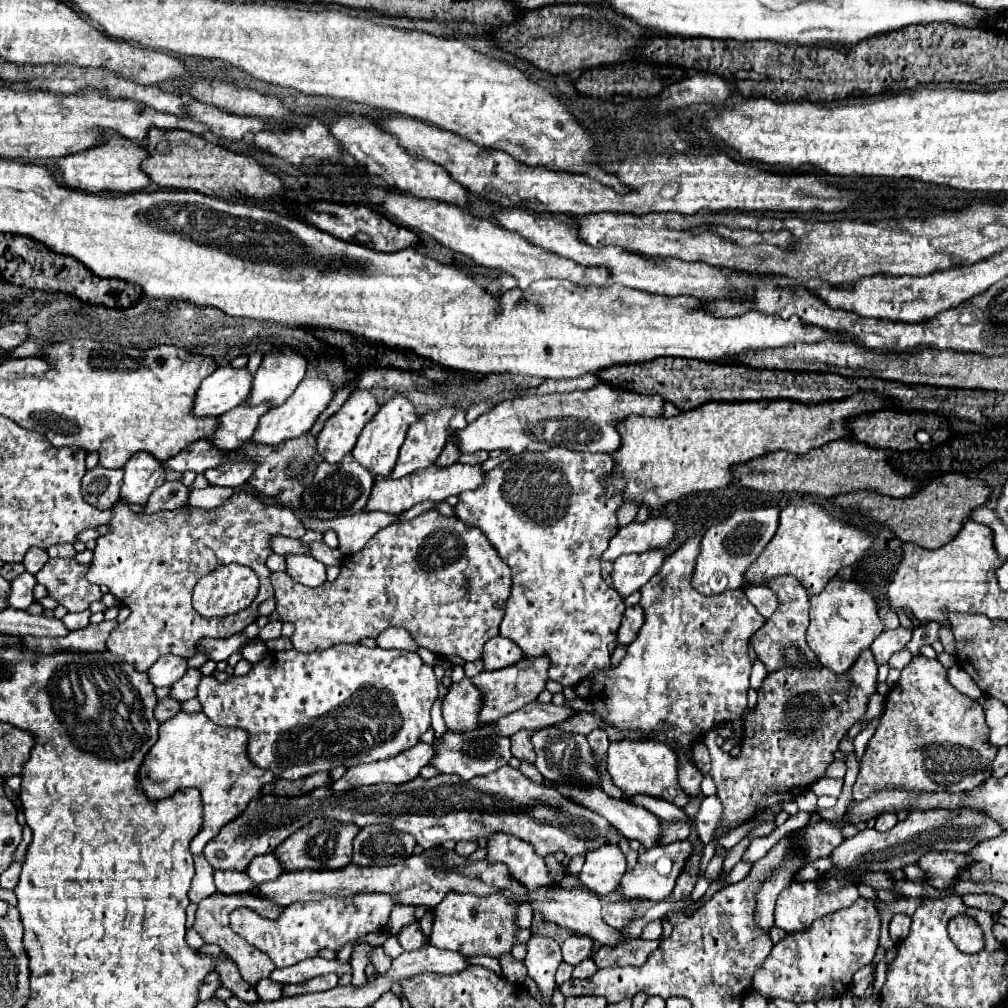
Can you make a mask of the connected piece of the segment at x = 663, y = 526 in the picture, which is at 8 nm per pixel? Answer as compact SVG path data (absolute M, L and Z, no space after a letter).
M650 517L644 523L632 521L620 527L612 537L610 547L604 551L601 560L614 561L624 553L642 553L648 549L664 549L674 537L674 523L666 517Z

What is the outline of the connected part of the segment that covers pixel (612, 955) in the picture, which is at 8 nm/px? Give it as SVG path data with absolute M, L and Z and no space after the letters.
M630 939L628 943L618 943L616 947L602 947L596 953L594 963L598 967L612 967L612 965L634 965L640 967L648 955L660 945L660 941L644 941L644 939Z

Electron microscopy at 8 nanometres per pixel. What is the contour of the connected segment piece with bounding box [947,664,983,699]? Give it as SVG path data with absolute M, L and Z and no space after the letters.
M954 665L947 671L949 682L962 694L969 695L972 699L980 699L983 693L981 689L972 681L972 678L960 667Z

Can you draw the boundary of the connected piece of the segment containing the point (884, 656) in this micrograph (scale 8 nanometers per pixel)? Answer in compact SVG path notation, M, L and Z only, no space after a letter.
M898 627L898 629L892 629L892 631L884 631L874 643L872 643L872 653L874 653L874 659L878 665L884 665L888 663L890 655L904 649L906 643L912 639L912 629L906 629L906 627Z

